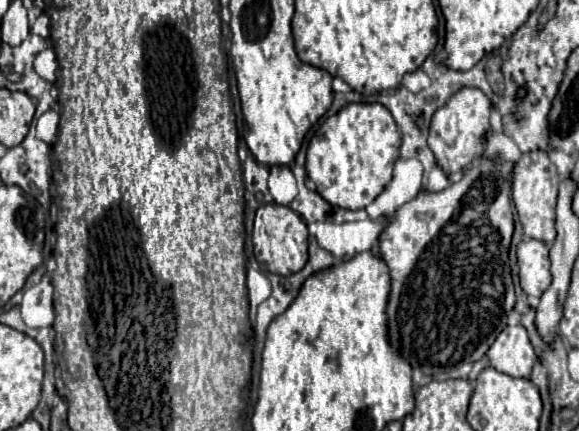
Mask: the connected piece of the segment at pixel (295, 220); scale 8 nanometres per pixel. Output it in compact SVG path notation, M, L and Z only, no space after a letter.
M269 203L257 209L255 229L253 229L253 247L255 247L255 257L261 269L277 275L293 275L301 271L307 263L307 237L309 237L307 223L289 207Z

